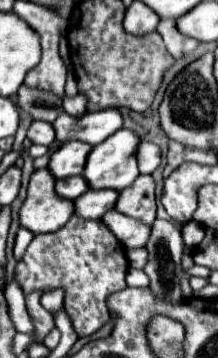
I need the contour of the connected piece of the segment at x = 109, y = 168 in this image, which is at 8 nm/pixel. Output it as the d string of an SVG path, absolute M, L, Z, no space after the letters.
M126 128L108 136L102 144L92 148L84 166L84 180L90 190L124 190L138 178L134 150L140 138Z

